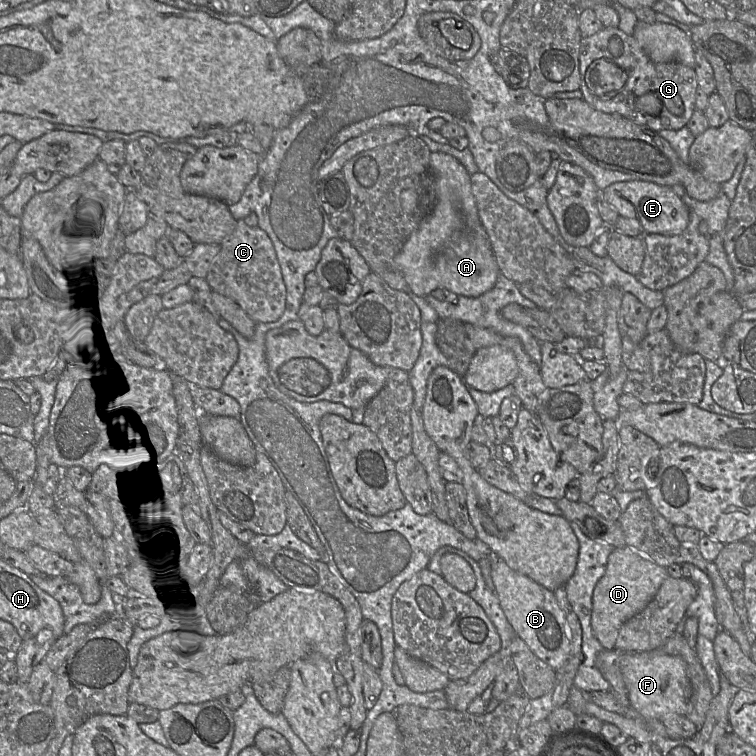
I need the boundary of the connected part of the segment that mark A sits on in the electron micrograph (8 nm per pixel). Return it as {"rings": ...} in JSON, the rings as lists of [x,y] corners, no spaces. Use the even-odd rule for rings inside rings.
{"rings":[[[431,152],[430,163],[435,175],[436,204],[410,234],[395,256],[394,263],[404,275],[411,293],[417,296],[426,297],[435,289],[447,289],[458,296],[478,297],[494,287],[500,271],[478,215],[471,191],[470,175],[455,157],[444,152]]]}

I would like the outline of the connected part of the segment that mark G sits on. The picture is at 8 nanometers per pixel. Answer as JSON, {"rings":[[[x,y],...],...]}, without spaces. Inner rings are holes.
{"rings":[[[603,27],[589,37],[582,37],[579,69],[579,90],[586,103],[598,111],[619,114],[657,133],[661,130],[679,130],[685,127],[695,110],[698,89],[695,70],[678,62],[654,63],[645,54],[636,38],[633,35],[627,35],[618,27]],[[599,58],[613,62],[627,74],[627,81],[623,88],[607,100],[593,95],[583,82],[588,66]]]}

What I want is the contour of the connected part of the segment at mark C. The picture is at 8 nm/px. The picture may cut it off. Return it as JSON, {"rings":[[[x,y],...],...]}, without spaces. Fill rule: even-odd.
{"rings":[[[242,219],[236,221],[234,231],[220,244],[220,251],[213,260],[205,281],[213,292],[233,300],[255,323],[274,322],[284,311],[286,289],[272,242],[263,230],[257,226],[247,226]]]}

